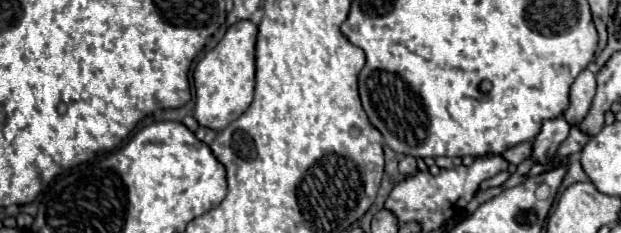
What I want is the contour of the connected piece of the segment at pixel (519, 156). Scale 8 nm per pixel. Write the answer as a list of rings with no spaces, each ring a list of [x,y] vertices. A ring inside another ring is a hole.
[[[524,141],[524,143],[520,143],[520,145],[514,145],[512,149],[506,149],[506,151],[502,153],[502,157],[504,157],[508,163],[518,165],[518,163],[522,163],[524,159],[528,159],[530,153],[532,153],[532,143],[530,143],[530,141]]]

